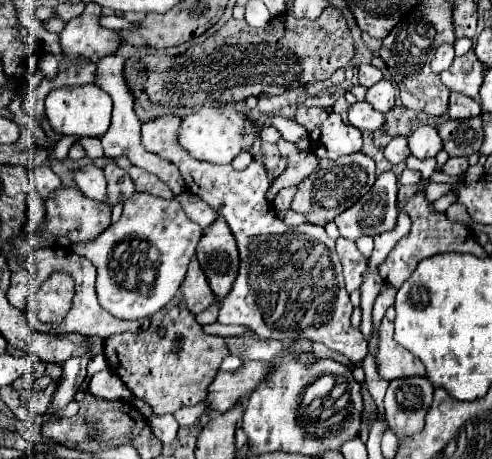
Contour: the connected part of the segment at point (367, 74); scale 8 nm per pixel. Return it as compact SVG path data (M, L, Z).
M362 64L362 66L358 66L358 82L360 82L362 86L370 88L370 86L374 86L374 84L380 82L380 80L382 80L382 70L380 70L380 68L376 68L376 66L372 66L372 64Z

